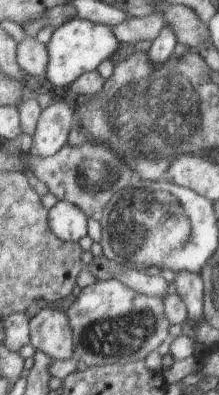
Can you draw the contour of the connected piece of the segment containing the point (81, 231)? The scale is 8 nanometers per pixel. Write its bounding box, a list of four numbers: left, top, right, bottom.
[48,200,88,242]

